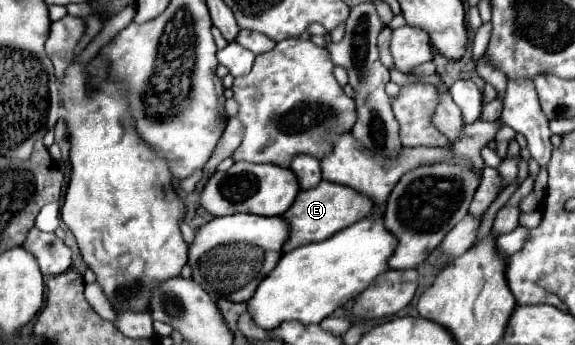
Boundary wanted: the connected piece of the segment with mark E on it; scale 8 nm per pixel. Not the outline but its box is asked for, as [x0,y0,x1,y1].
[284,180,374,252]

